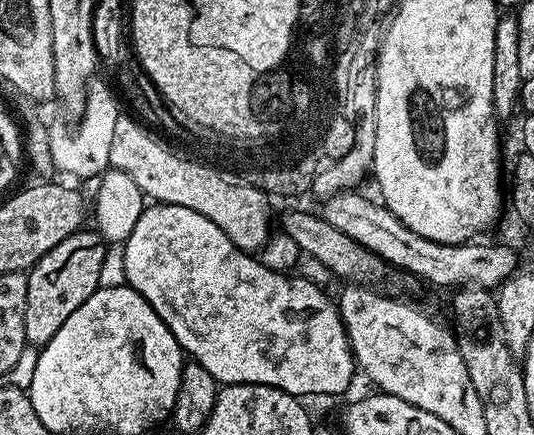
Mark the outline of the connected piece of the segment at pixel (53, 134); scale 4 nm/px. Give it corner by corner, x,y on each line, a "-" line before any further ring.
99,78
92,79
87,85
87,97
85,98
85,110
78,117
76,128
70,128
67,124
51,124
49,128
49,152
53,154
55,172
64,172
67,176
80,176
87,180
90,176
99,178
106,170
111,168
109,162
109,149
113,142
113,129
117,118
121,114
120,101
113,91
110,83
102,84

